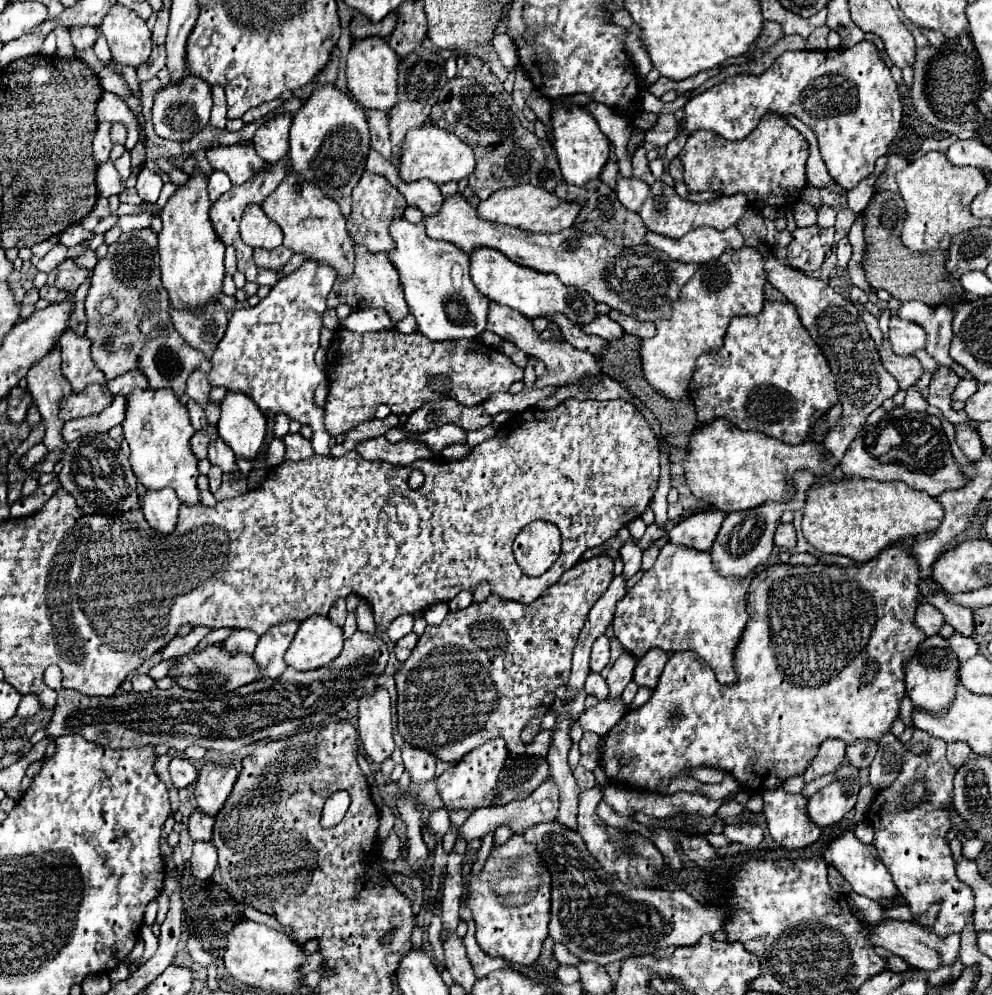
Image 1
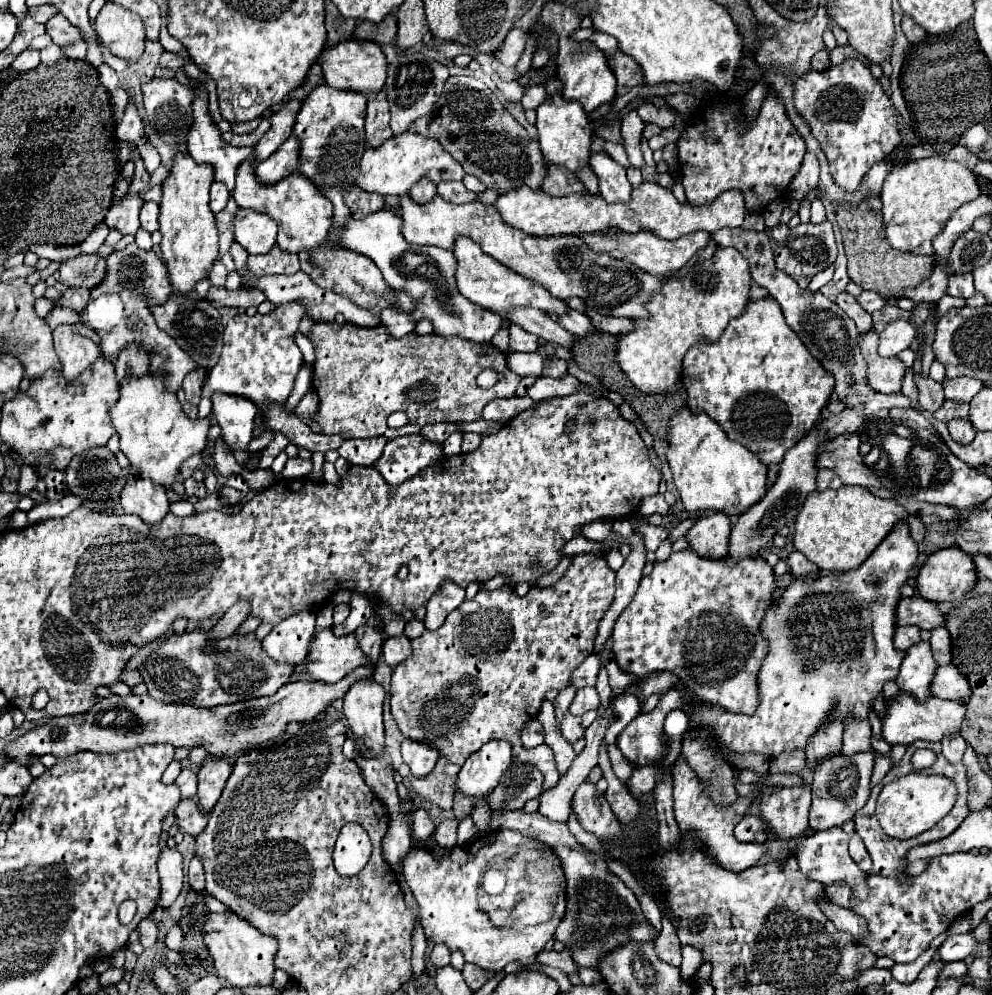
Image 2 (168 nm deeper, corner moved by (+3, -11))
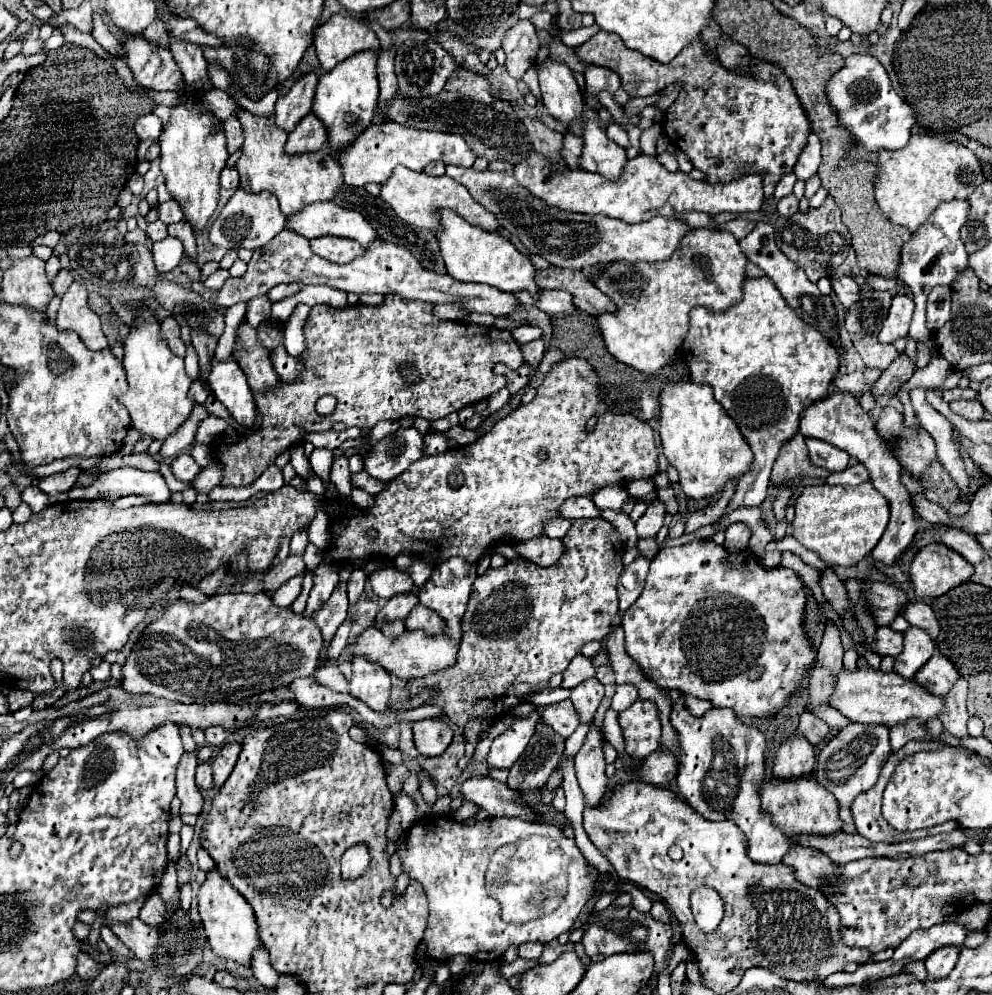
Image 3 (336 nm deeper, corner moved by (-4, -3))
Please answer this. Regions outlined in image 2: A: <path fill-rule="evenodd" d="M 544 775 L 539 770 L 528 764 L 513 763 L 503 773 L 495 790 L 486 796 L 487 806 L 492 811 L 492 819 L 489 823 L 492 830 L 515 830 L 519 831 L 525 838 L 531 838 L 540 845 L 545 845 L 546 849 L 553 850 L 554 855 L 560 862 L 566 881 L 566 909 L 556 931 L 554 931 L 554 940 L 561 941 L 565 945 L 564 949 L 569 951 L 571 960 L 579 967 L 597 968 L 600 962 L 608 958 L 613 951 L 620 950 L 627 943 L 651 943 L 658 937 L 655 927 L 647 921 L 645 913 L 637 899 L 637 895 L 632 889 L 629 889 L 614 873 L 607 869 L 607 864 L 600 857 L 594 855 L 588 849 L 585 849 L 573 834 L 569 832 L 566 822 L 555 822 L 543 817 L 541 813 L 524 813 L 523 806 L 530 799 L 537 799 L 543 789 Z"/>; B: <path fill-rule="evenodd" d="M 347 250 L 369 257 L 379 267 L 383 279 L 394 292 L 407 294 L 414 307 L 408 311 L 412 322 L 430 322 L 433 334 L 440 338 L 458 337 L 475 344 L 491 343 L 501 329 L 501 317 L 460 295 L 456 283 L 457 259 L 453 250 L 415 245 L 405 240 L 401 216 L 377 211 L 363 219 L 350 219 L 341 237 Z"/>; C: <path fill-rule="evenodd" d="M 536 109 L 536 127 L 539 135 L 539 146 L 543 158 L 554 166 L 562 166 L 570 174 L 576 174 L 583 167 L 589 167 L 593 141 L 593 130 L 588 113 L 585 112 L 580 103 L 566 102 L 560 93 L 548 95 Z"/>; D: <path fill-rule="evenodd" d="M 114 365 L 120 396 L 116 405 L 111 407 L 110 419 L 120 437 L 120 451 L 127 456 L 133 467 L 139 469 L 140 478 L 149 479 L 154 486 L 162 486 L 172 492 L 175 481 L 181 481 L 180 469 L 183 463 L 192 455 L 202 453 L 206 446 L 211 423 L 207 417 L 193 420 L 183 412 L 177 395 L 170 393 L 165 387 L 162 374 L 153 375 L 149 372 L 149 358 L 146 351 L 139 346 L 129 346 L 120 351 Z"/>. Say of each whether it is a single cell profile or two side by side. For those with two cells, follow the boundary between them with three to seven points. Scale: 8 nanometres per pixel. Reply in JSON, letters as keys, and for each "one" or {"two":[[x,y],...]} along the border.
{"A":{"two":[[521,810],[503,809],[492,812]]},"B":"one","C":"one","D":{"two":[[148,372],[142,376],[129,375],[119,387]]}}

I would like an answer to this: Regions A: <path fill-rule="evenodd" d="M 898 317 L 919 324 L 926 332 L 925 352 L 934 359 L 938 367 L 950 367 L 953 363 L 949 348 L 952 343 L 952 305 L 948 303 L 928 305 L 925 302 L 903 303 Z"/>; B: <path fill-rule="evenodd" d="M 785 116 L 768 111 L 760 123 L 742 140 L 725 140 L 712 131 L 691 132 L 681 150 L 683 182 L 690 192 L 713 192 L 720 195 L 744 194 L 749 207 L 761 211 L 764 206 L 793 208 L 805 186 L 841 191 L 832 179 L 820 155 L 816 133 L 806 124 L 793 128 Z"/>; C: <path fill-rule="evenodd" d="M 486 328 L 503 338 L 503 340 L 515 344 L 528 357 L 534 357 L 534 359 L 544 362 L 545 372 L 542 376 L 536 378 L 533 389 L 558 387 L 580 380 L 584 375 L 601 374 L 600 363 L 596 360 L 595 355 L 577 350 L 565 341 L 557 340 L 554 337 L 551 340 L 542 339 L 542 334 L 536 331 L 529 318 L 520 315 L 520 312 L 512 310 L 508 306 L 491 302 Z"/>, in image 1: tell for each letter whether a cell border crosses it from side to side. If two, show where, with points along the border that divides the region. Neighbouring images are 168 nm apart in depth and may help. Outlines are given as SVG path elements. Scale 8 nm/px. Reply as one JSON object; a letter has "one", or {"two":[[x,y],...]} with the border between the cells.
{"A":"one","B":{"two":[[798,129],[808,144],[808,154],[805,161],[805,179],[807,183]]},"C":"one"}

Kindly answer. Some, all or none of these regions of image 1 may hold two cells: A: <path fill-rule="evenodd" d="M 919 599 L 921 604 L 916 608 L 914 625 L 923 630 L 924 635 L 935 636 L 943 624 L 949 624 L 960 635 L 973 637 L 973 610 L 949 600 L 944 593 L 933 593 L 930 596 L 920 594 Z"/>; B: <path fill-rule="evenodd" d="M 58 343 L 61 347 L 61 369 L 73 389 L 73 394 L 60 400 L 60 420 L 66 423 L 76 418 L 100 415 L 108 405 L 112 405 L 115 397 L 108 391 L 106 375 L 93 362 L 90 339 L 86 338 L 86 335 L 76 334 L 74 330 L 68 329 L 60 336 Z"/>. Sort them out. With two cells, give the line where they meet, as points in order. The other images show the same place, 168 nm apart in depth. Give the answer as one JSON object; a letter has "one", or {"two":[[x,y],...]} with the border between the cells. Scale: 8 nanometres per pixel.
{"A":{"two":[[921,603],[927,602],[933,605],[943,615],[945,623]]},"B":{"two":[[73,392],[81,391],[89,384],[98,383],[110,395]]}}

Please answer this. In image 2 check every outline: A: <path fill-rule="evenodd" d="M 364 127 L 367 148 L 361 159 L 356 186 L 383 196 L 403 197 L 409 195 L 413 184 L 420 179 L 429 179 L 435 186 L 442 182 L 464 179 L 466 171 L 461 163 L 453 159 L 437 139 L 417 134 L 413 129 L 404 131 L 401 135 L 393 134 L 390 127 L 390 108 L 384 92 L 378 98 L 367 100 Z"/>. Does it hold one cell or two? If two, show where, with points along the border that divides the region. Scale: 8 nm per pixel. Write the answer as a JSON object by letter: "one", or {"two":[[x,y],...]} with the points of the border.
{"A":{"two":[[394,134],[376,147],[367,147]]}}

